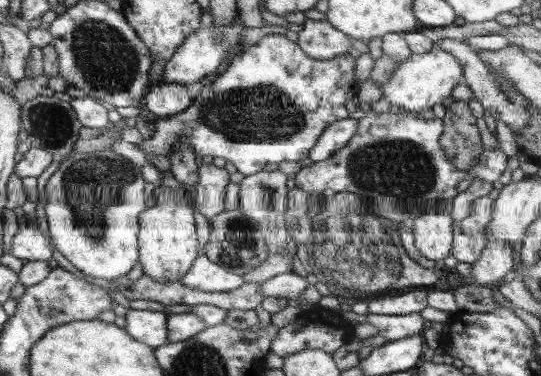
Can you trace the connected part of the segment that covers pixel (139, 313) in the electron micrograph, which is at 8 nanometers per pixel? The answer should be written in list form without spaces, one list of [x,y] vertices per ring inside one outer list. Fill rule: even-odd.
[[[128,308],[125,315],[126,332],[136,341],[155,349],[166,342],[166,314],[158,311]]]

